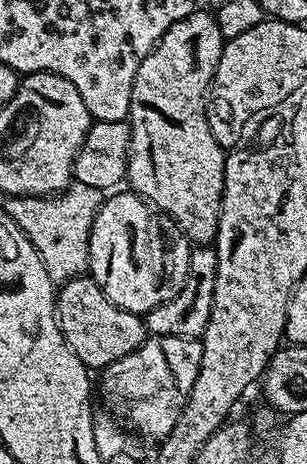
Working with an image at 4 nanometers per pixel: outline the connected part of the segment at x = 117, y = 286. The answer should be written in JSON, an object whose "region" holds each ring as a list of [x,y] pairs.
{"region":[[[112,193],[105,198],[98,217],[94,217],[94,225],[90,233],[88,271],[90,278],[102,289],[102,293],[106,293],[109,301],[130,313],[143,316],[145,311],[170,301],[183,289],[184,280],[188,278],[190,243],[183,237],[177,237],[172,243],[171,237],[164,235],[159,221],[155,219],[157,216],[153,208],[139,195],[135,193],[116,194],[120,193]]]}

